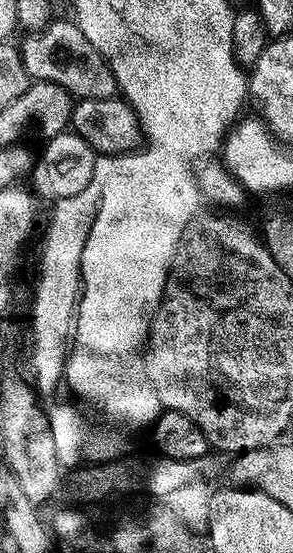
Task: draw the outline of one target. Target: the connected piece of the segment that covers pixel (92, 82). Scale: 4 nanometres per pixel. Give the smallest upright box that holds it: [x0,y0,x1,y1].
[20,20,118,100]

